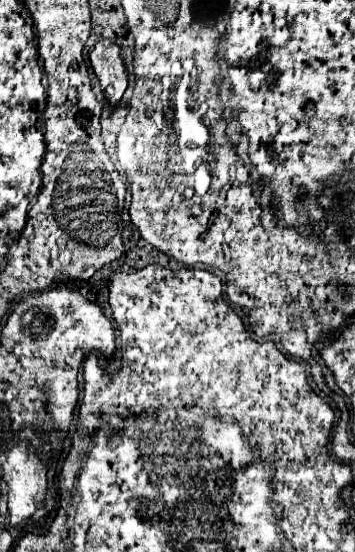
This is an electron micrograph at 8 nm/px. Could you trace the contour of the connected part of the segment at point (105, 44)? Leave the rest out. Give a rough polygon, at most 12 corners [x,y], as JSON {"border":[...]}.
{"border":[[100,39],[90,53],[106,101],[116,107],[128,79],[120,47]]}

